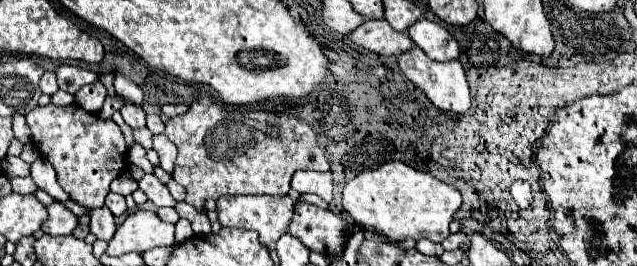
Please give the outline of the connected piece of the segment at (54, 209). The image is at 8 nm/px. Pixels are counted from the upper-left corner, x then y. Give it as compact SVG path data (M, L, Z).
M54 202L46 206L46 210L48 210L48 220L42 222L44 234L64 236L64 234L72 234L72 230L78 226L78 218L70 210L66 210L62 204Z

